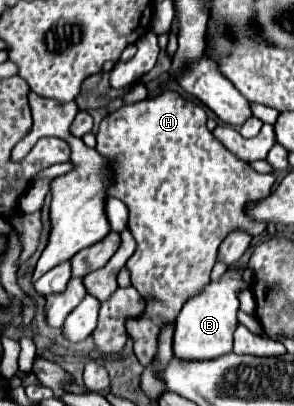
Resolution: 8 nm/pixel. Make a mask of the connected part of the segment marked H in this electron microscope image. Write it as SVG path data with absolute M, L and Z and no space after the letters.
M162 90L156 96L148 96L142 102L122 106L108 114L100 122L96 140L96 152L110 162L108 194L126 204L130 214L128 230L136 240L136 252L126 266L134 288L146 298L146 312L138 320L130 320L128 330L134 338L134 354L142 366L148 366L156 354L160 328L174 320L174 308L182 308L186 298L202 292L206 282L210 282L210 272L216 264L216 252L222 240L234 230L242 230L250 236L258 236L266 230L266 224L250 222L250 218L246 218L244 204L270 194L274 176L260 174L252 170L248 162L230 154L206 128L204 108L182 98L174 90Z

